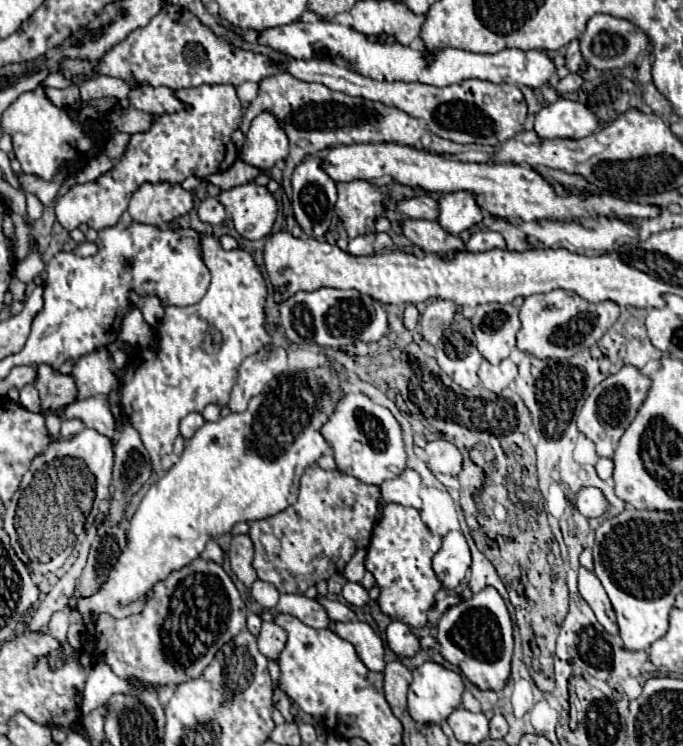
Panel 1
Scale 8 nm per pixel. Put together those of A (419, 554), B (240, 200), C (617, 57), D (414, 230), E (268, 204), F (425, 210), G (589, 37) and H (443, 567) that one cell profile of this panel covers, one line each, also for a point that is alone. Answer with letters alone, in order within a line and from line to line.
A
B E
C G
D
F
H

